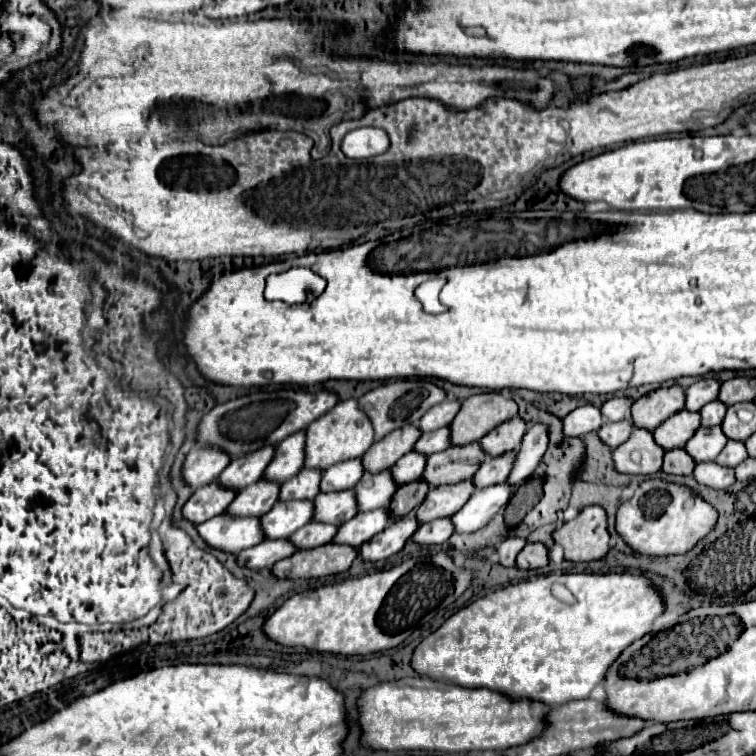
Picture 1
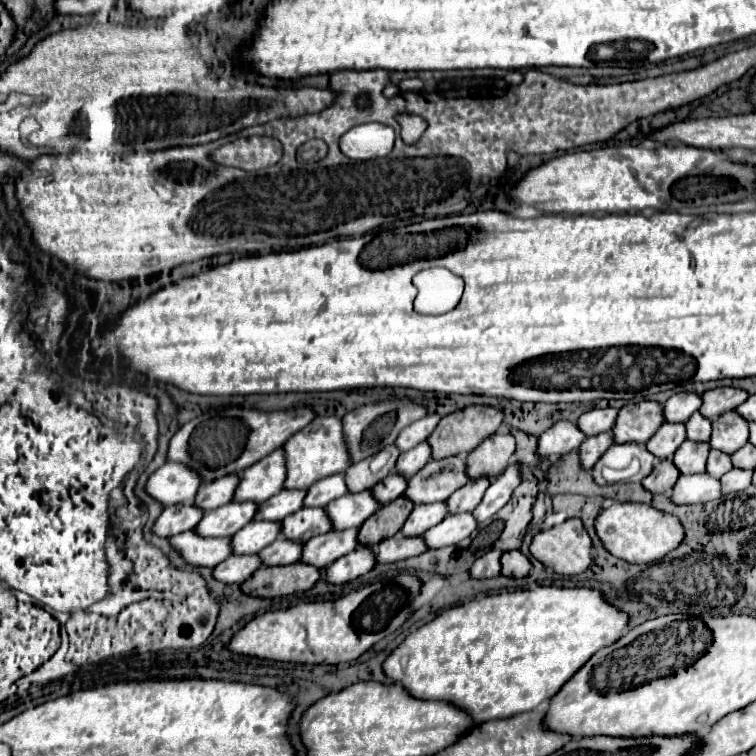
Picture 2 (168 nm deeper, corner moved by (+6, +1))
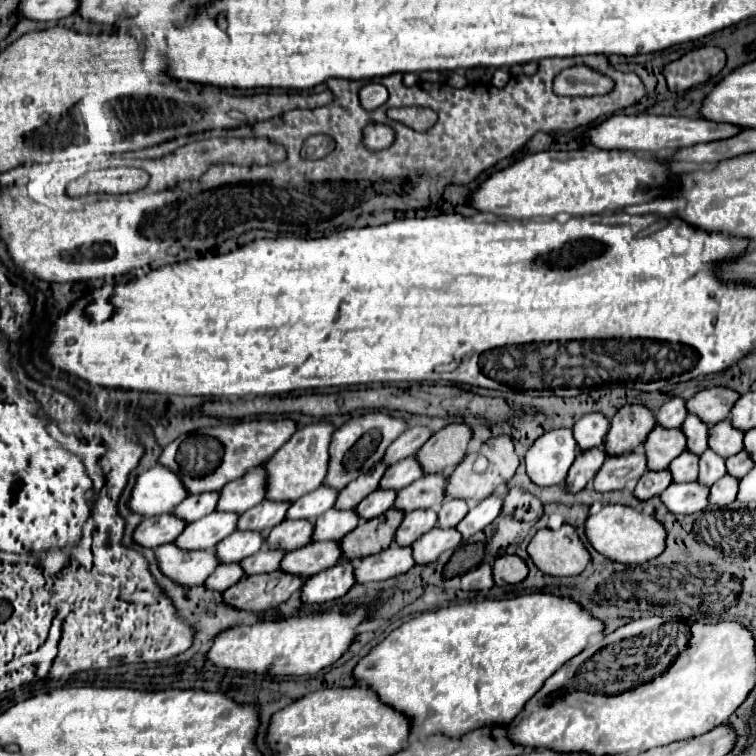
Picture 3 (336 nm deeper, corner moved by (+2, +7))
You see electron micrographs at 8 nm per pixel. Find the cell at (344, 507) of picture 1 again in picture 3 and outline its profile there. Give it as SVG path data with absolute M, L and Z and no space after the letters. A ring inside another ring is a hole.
M284 519L266 537L266 545L270 549L280 549L280 551L300 549L300 547L308 545L308 541L312 541L312 523L310 521Z

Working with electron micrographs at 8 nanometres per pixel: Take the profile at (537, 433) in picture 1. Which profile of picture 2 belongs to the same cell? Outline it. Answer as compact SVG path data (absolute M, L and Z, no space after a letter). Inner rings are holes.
M512 459L512 463L494 477L494 481L490 483L490 487L484 493L482 503L474 509L474 515L478 519L478 523L484 523L488 517L492 517L498 509L502 509L508 501L512 491L522 483L522 471L520 471L520 463L516 463L516 459Z

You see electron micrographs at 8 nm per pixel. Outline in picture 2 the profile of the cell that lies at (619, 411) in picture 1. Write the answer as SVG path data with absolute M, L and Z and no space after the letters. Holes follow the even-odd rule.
M614 407L592 409L592 411L584 413L584 415L580 415L578 427L586 435L598 435L598 433L604 433L604 431L612 431L616 415L618 415L618 409L614 409Z

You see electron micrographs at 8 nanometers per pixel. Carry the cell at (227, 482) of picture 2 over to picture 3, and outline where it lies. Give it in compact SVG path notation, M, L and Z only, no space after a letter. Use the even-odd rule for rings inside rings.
M202 493L202 495L188 495L178 509L172 511L174 517L180 517L184 523L192 523L216 509L218 493Z

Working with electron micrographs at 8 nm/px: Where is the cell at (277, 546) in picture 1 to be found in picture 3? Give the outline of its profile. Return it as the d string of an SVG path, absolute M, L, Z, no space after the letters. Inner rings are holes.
M236 563L236 565L218 565L216 571L212 573L212 577L208 577L204 581L204 585L212 591L224 591L228 587L232 587L234 583L238 583L240 579L244 577L244 571L242 567Z

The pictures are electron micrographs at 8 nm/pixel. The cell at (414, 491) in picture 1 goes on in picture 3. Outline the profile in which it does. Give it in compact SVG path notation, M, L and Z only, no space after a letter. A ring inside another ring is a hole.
M388 509L388 513L360 523L354 531L350 531L342 541L340 541L340 551L342 559L354 561L354 559L364 559L368 555L380 553L382 549L388 549L392 545L392 537L402 521L404 513L398 509Z

